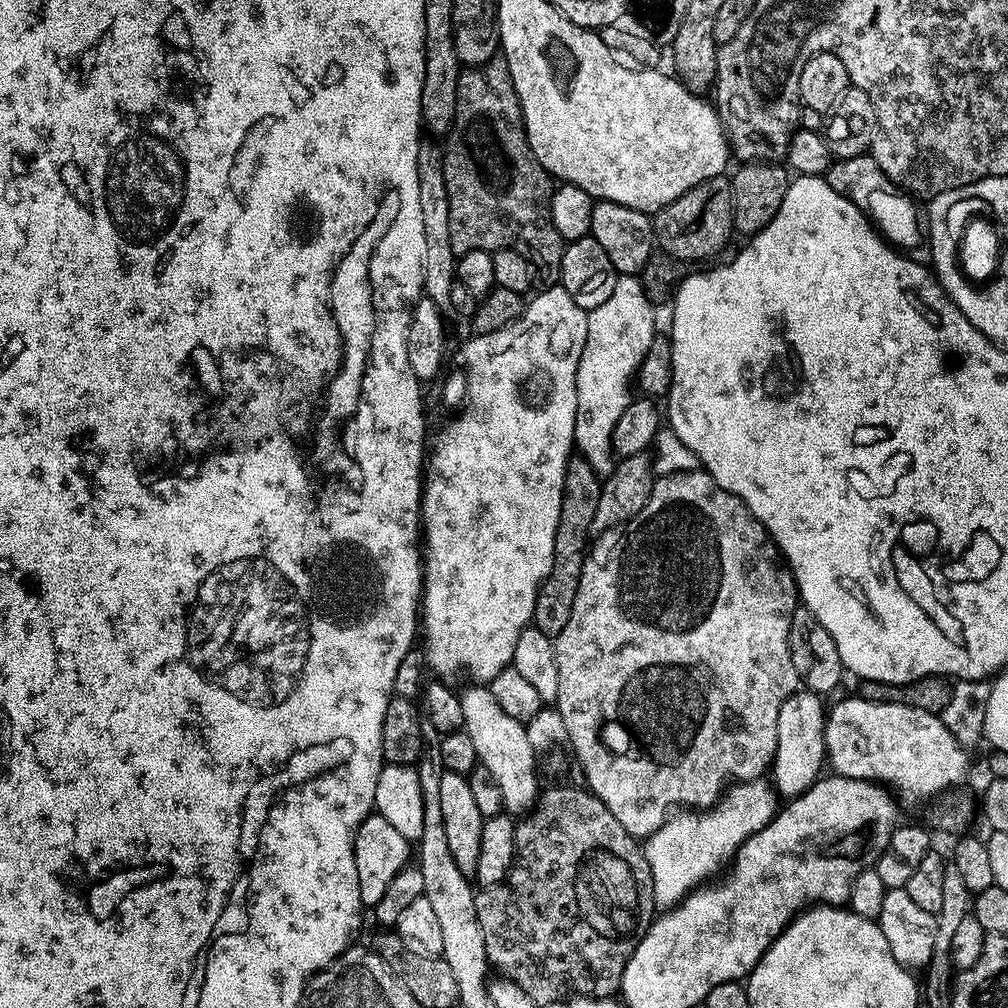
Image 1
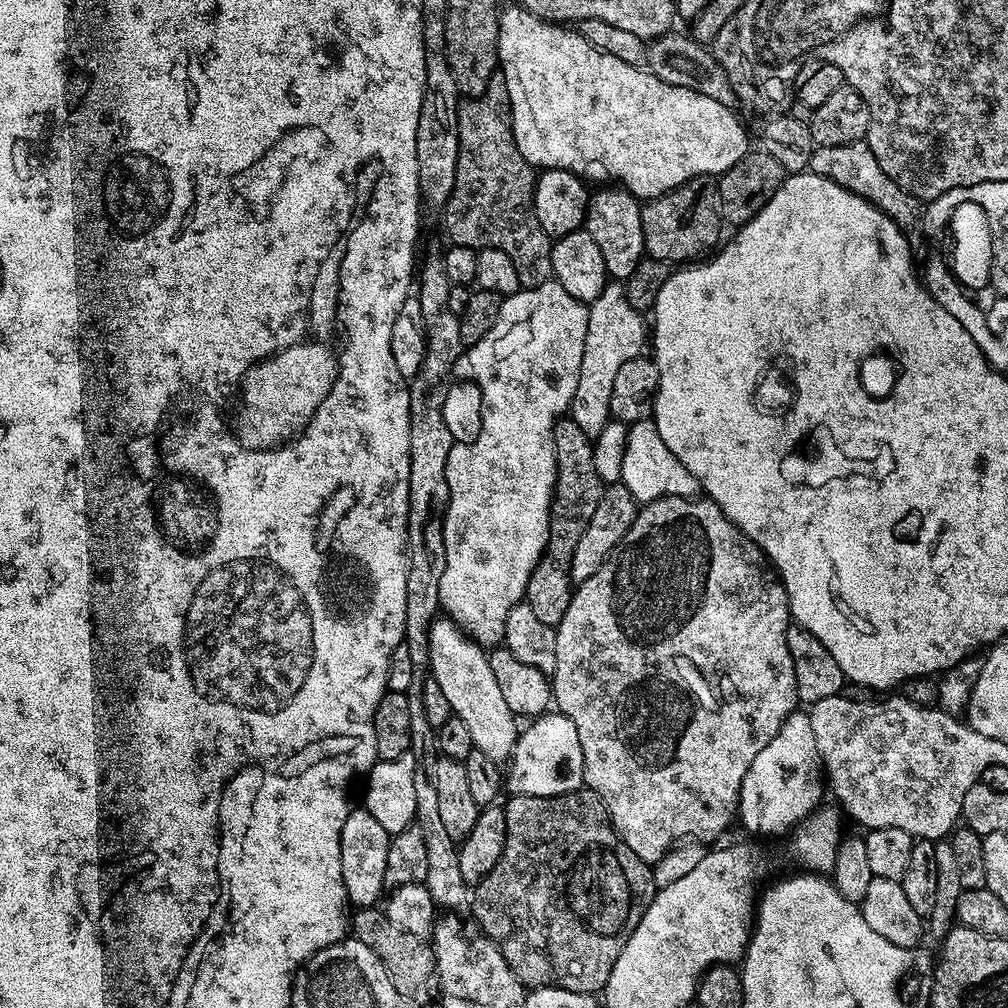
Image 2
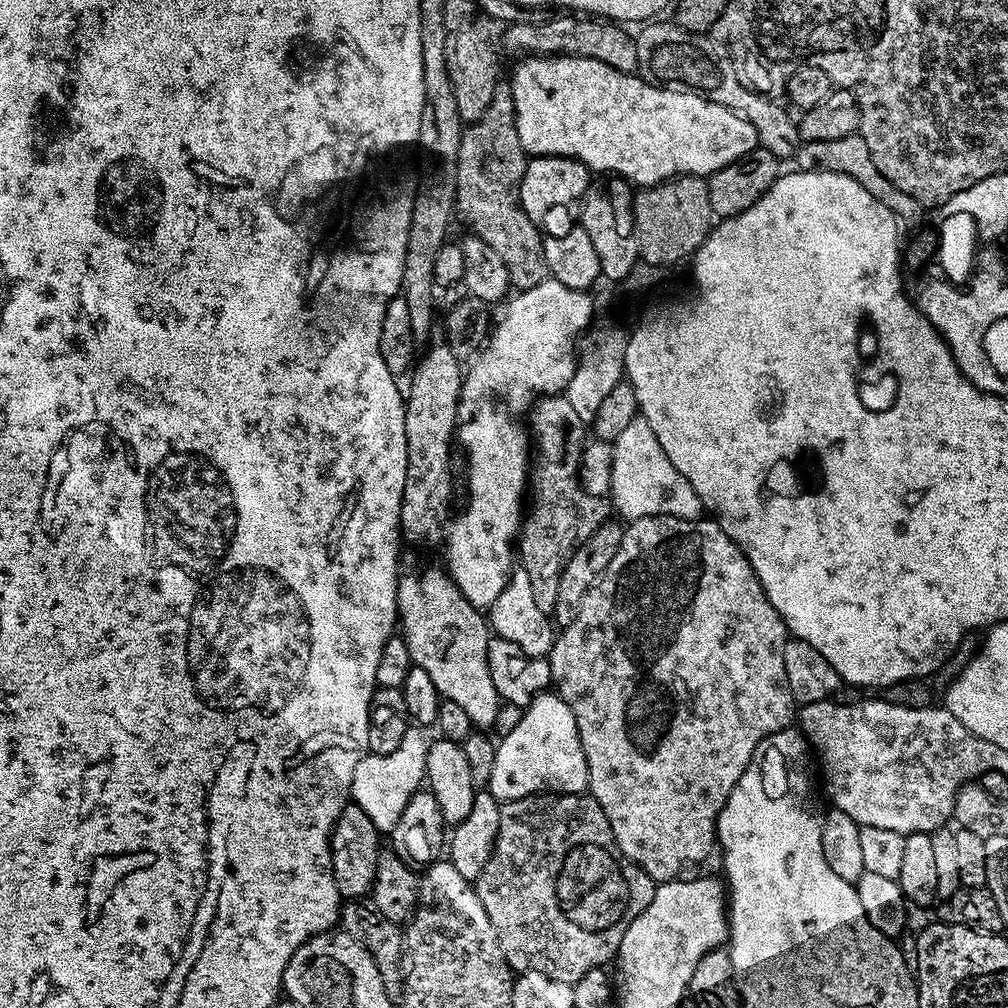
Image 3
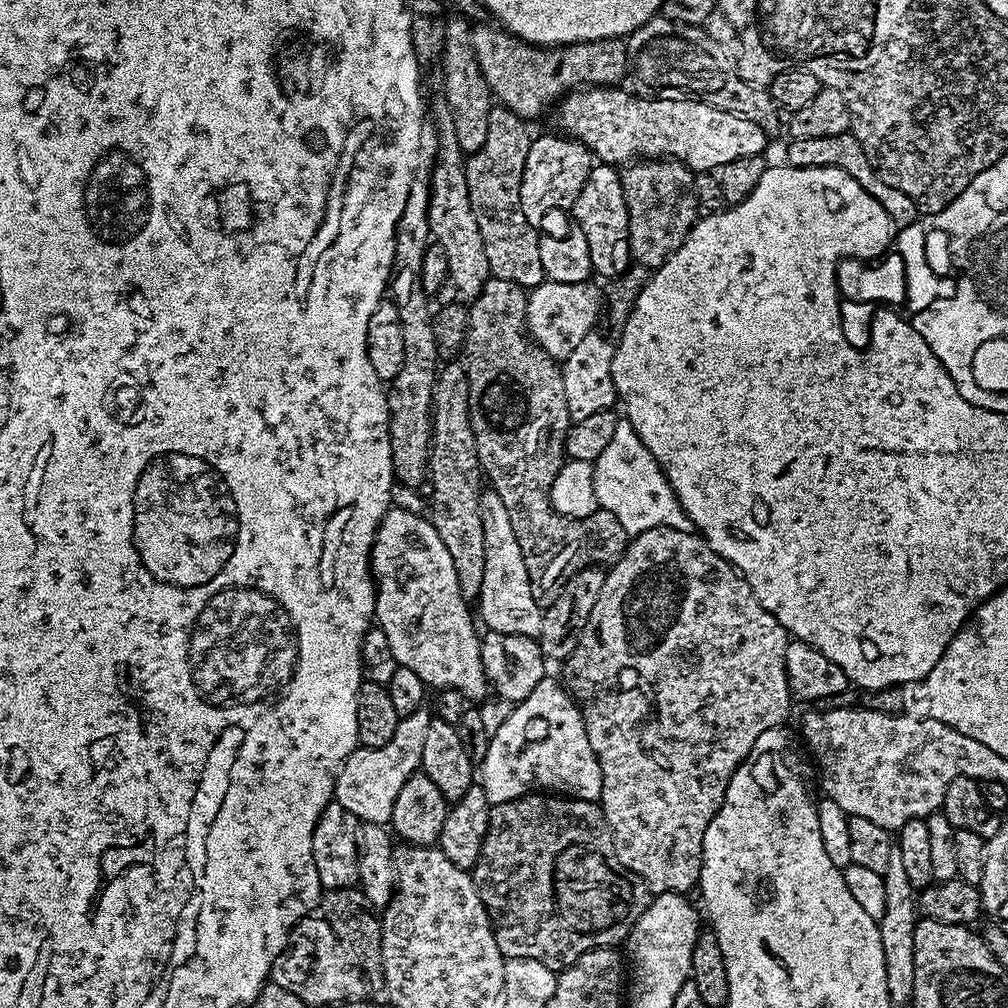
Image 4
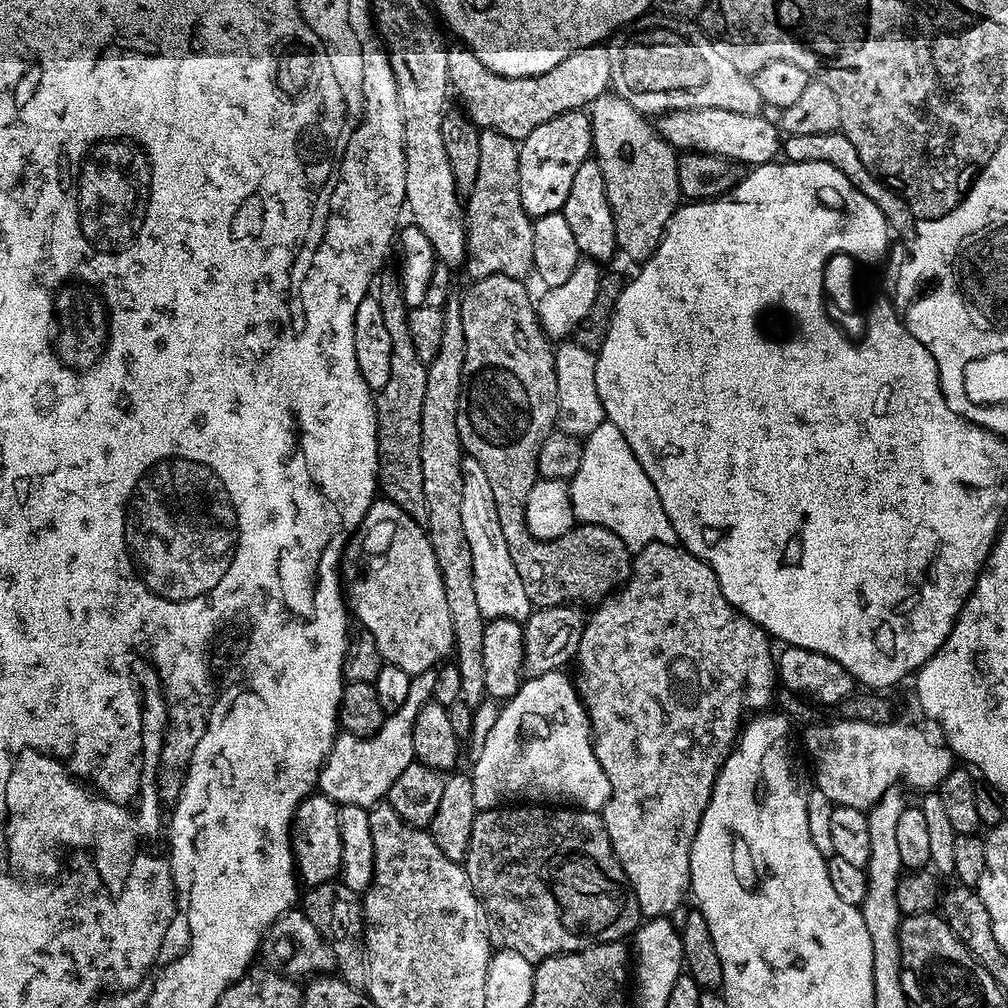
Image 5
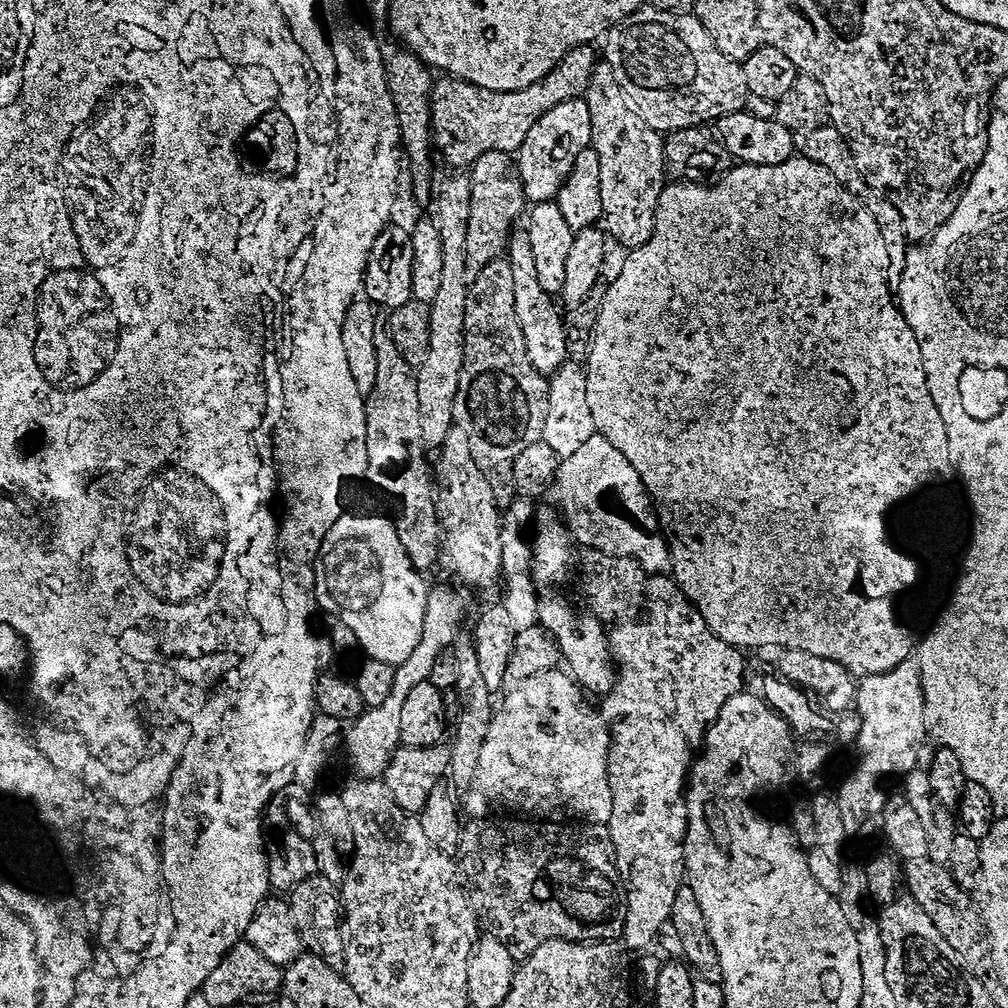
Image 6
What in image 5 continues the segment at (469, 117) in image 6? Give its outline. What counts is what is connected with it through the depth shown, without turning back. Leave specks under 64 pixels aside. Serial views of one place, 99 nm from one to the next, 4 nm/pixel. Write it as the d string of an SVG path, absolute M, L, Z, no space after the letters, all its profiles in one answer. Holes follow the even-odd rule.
M604 44L586 46L570 58L558 62L554 70L530 78L506 78L490 72L469 48L463 46L448 49L448 82L460 91L462 99L468 103L467 115L481 130L491 130L506 134L506 138L517 142L525 140L542 122L550 122L563 112L587 109L602 93L609 91L610 54Z

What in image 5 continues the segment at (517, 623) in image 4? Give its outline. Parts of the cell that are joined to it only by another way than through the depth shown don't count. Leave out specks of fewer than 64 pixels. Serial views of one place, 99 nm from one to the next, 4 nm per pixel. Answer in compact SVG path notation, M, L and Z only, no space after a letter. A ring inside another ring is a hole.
M465 455L460 463L464 471L462 482L462 530L466 530L466 542L470 542L470 558L474 562L474 595L478 598L478 610L482 610L485 621L498 618L526 621L534 611L534 605L514 570L514 558L506 550L506 537L498 522L498 506L494 502L494 490L490 490L482 466L473 456Z

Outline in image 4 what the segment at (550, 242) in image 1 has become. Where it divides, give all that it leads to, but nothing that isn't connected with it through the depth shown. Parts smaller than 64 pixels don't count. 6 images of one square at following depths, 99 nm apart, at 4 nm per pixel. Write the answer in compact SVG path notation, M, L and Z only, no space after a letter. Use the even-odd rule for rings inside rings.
M494 106L490 110L490 126L486 126L486 142L482 142L482 150L471 153L464 161L466 174L467 207L471 208L474 218L478 218L478 230L482 234L482 242L486 246L488 271L497 280L514 282L518 287L531 290L544 283L546 277L542 270L542 258L538 258L538 246L541 233L537 232L530 222L526 222L526 214L522 214L520 187L522 174L526 166L526 154L530 154L533 133L528 133L529 125L524 117L514 114L503 106Z

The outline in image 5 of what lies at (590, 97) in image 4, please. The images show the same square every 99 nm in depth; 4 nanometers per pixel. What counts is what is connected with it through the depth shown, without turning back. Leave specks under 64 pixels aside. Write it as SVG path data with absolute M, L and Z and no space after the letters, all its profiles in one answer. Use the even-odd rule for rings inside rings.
M707 107L680 108L658 123L658 131L673 148L689 152L705 152L739 160L745 166L773 163L782 152L782 132L777 125L766 122L760 114L734 114L734 110L714 110Z

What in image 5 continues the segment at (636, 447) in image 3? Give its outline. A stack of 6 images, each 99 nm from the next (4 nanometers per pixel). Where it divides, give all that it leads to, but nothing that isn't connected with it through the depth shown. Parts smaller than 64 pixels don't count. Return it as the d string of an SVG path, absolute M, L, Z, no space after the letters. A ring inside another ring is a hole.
M607 420L585 437L582 460L569 481L571 506L579 523L612 529L630 550L650 544L677 544L677 532L649 476L618 426Z

